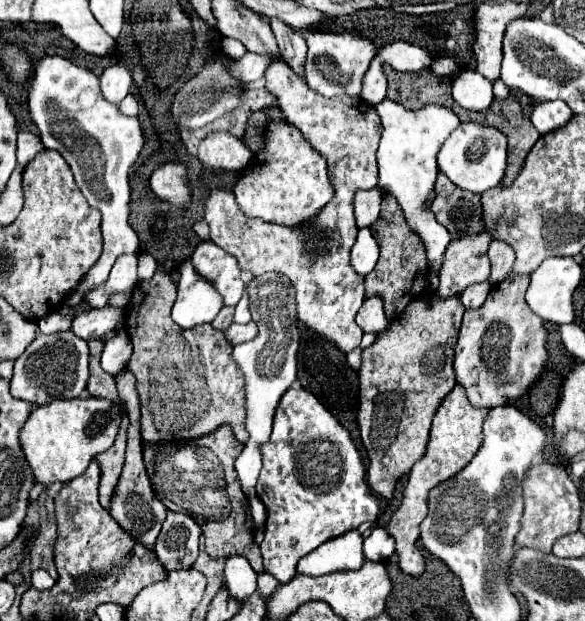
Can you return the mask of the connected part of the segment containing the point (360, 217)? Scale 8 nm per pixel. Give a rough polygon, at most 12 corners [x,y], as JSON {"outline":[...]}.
{"outline":[[377,188],[355,194],[355,220],[369,228],[377,220],[383,194]]}

